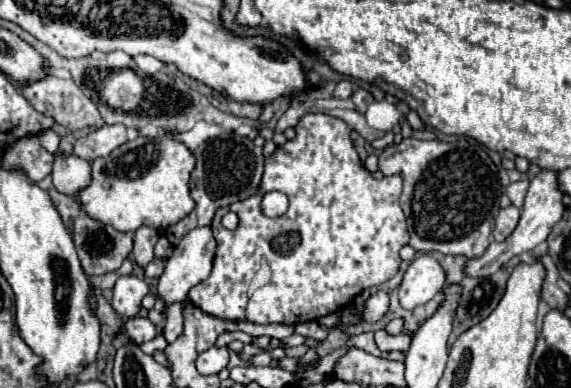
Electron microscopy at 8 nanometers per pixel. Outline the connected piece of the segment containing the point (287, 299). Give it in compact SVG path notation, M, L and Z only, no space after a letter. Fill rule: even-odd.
M307 114L303 120L299 120L295 132L295 140L287 140L275 150L271 158L265 160L265 174L259 192L239 204L231 204L215 212L211 224L213 236L217 240L213 270L207 280L199 282L189 292L191 302L211 316L223 320L247 320L255 324L301 324L345 308L361 290L381 286L399 270L399 250L409 244L405 216L399 206L403 184L401 176L375 180L359 160L359 154L351 140L351 130L339 118L325 114ZM271 190L279 190L289 198L289 208L279 218L267 218L261 212L261 198ZM229 210L237 212L239 216L239 226L235 230L221 226L221 218ZM263 260L267 260L271 266L273 278L269 286L263 286L253 294L251 302L247 288Z

